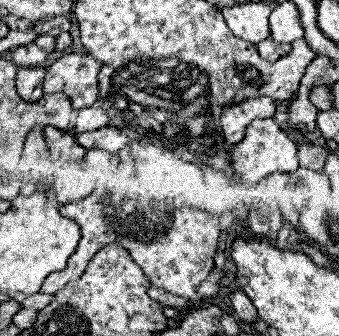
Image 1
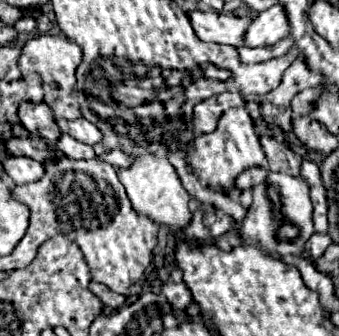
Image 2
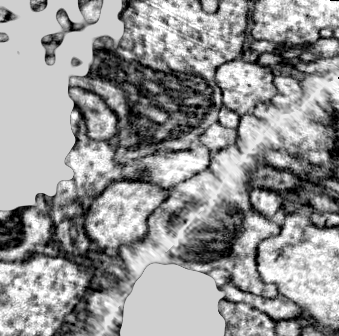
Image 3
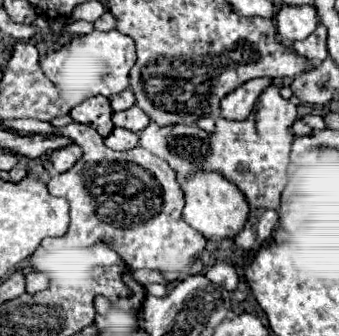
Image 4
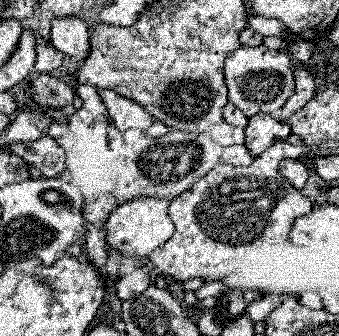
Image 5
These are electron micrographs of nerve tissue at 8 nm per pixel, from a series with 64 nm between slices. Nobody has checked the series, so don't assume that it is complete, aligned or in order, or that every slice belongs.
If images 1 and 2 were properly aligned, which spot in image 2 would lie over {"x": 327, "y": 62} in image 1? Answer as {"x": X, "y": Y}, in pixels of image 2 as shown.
{"x": 315, "y": 59}

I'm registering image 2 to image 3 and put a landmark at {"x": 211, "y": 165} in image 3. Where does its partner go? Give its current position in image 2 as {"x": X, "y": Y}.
{"x": 91, "y": 154}

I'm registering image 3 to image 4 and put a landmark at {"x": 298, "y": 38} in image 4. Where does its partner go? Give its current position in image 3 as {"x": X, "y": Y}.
{"x": 50, "y": 43}

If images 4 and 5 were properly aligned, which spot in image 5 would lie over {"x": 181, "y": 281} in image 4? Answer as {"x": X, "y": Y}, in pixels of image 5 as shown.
{"x": 172, "y": 295}

